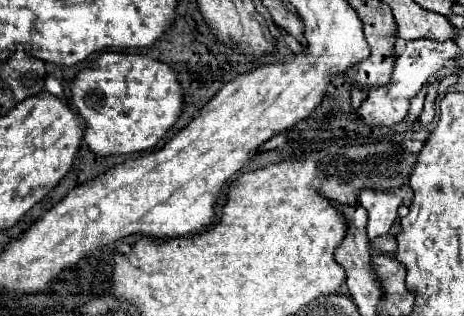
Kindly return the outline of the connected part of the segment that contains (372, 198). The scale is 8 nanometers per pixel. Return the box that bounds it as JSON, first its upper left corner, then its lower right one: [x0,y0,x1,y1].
[359,190,401,242]

